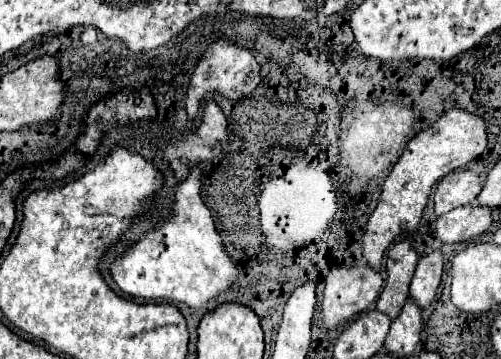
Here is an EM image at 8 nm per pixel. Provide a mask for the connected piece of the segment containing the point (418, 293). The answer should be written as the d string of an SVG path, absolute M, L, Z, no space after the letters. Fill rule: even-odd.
M439 250L419 260L409 288L409 296L419 308L427 308L435 300L441 282L441 272L443 272L443 258Z

